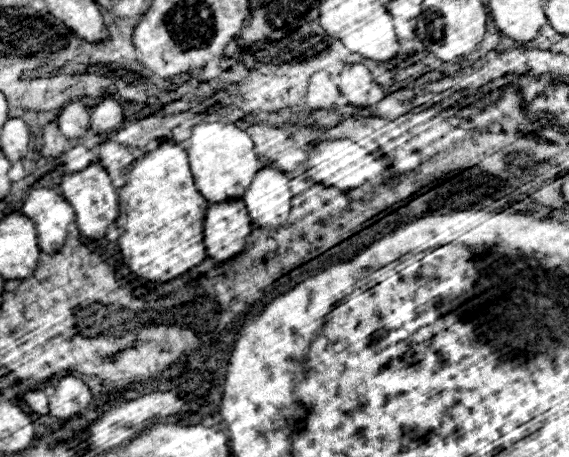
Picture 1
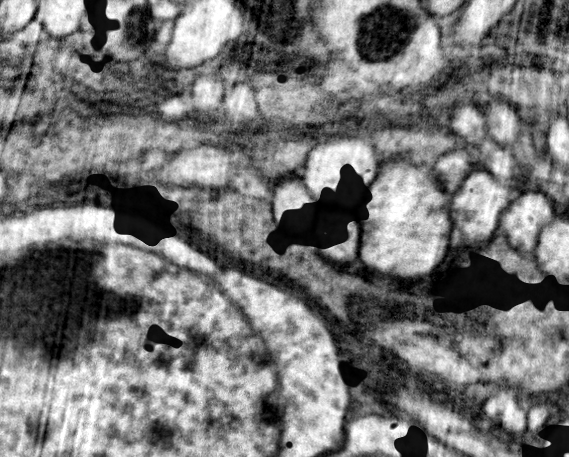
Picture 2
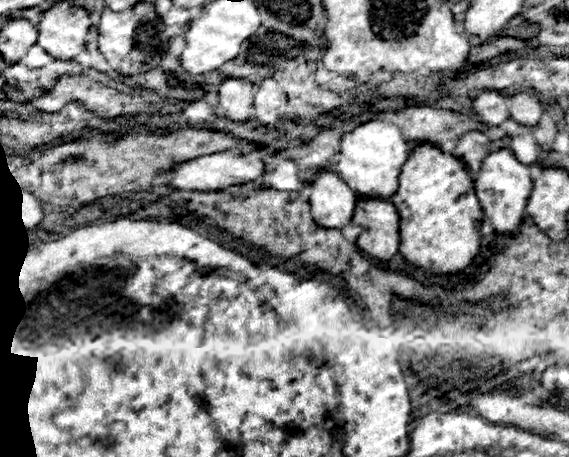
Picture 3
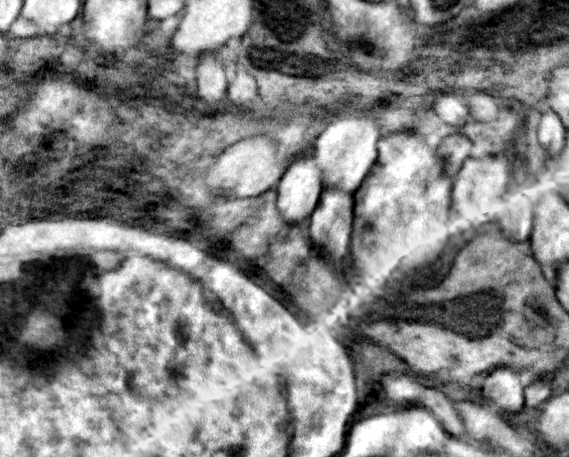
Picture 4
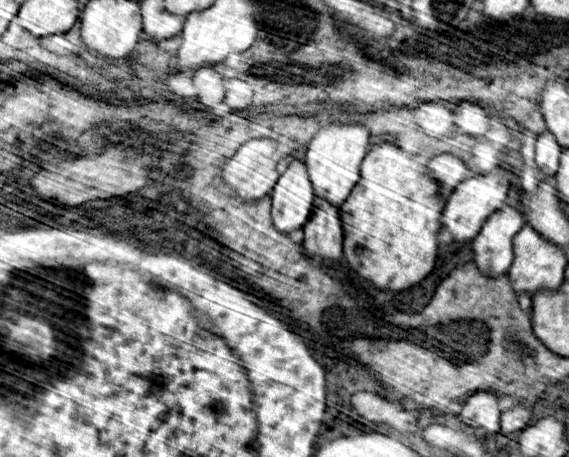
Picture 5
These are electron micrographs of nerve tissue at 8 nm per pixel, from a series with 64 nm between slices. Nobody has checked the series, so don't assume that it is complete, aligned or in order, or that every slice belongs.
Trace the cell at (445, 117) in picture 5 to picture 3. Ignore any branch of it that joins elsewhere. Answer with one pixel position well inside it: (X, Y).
(494, 109)

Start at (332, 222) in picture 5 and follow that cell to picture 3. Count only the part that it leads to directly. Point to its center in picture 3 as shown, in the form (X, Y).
(379, 235)

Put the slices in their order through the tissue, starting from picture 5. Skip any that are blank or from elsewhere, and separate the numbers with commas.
5, 4, 1, 2, 3

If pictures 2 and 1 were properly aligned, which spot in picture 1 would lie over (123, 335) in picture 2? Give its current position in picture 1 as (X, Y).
(450, 336)

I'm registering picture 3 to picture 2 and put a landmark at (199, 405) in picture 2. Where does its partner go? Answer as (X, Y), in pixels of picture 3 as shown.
(260, 414)

